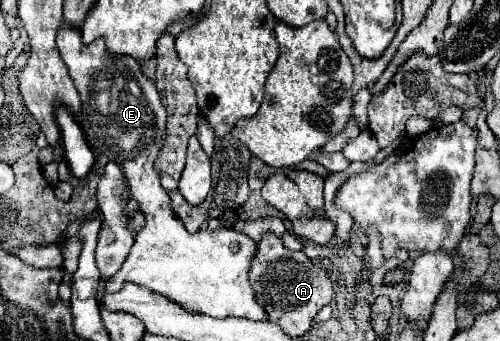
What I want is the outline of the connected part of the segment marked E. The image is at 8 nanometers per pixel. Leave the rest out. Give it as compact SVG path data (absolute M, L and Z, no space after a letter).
M64 24L58 30L58 50L68 66L70 78L80 92L82 98L82 114L76 118L78 126L82 128L90 148L96 152L108 154L110 160L116 160L118 166L126 172L128 184L130 184L130 194L140 202L140 212L146 216L146 226L138 232L136 242L132 246L130 256L126 258L124 266L104 282L104 292L116 292L122 290L124 284L132 282L138 286L148 288L152 294L164 296L170 302L176 302L184 306L186 310L192 310L194 314L206 314L214 318L248 318L248 320L268 320L268 314L264 314L264 308L260 306L258 298L254 296L252 284L250 284L250 268L252 268L252 258L256 256L256 242L248 238L242 232L228 230L228 228L218 228L218 230L208 230L206 226L198 230L196 234L190 234L184 224L174 216L172 206L170 206L170 196L168 192L160 186L160 174L154 168L154 160L158 158L160 144L164 142L164 132L166 132L166 110L160 102L156 86L142 74L140 64L132 56L116 56L112 58L106 52L104 40L98 38L92 44L82 44L80 40L80 30L70 28Z

